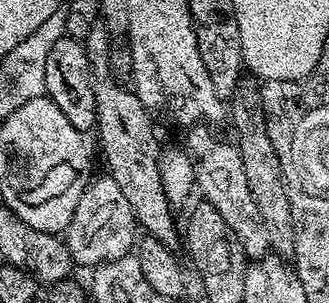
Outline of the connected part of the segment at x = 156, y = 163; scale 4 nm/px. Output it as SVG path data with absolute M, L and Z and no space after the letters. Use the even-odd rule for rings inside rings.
M98 24L87 32L83 39L87 52L87 60L93 69L96 81L93 83L95 104L97 105L97 125L95 135L101 141L101 154L105 157L108 177L119 184L127 204L131 204L136 225L145 229L144 233L164 246L176 247L179 242L179 222L173 219L174 207L170 205L167 193L163 190L160 180L160 162L163 146L157 143L157 130L152 114L143 108L139 96L132 89L126 88L120 82L114 82L109 76L109 47L111 39L105 27Z

